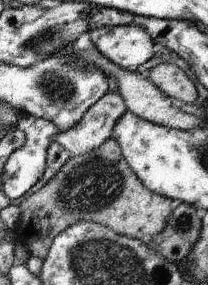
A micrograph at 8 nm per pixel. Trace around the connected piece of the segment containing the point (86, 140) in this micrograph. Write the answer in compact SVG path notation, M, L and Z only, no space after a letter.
M107 92L93 107L89 107L75 127L67 129L65 133L58 133L55 142L61 144L72 157L89 153L111 137L115 123L126 111L121 93Z

